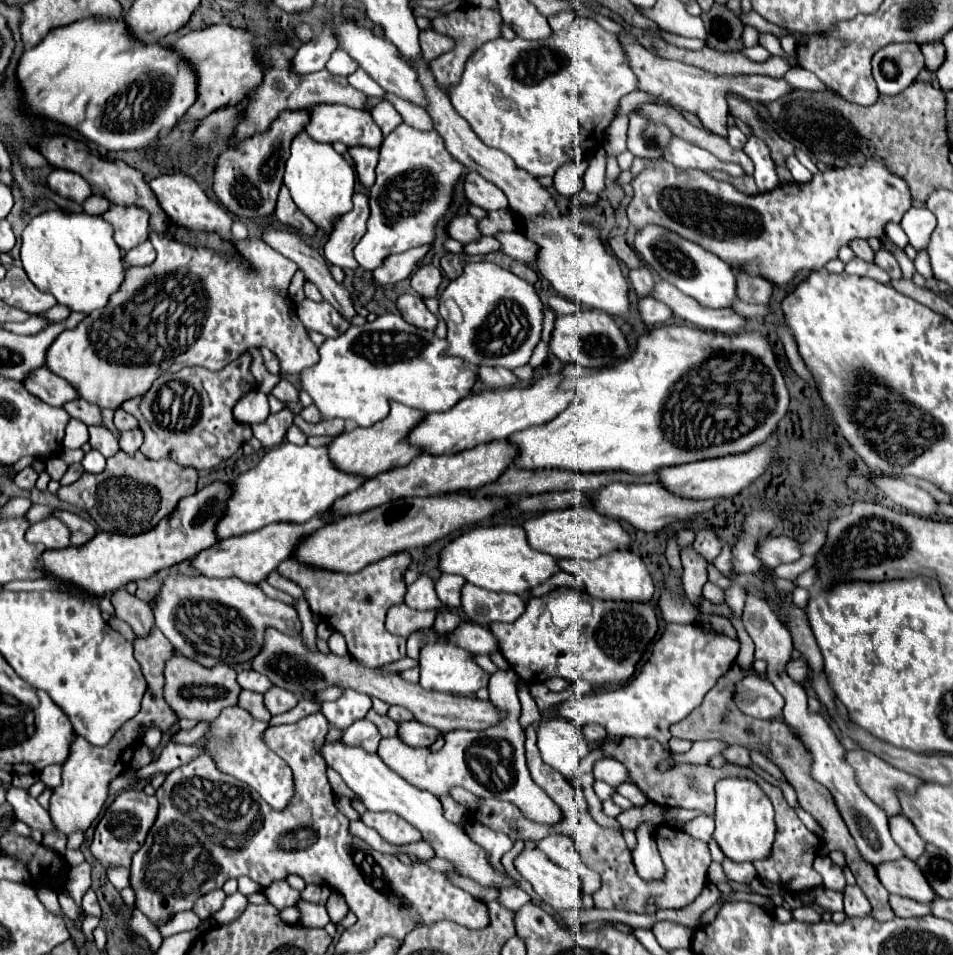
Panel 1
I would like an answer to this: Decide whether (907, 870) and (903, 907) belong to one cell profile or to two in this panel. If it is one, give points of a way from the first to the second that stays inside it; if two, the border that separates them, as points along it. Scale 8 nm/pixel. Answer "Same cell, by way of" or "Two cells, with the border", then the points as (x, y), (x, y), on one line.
Two cells, with the border (891, 894), (900, 895), (900, 897), (907, 897), (908, 899), (919, 901), (920, 903), (930, 904)

